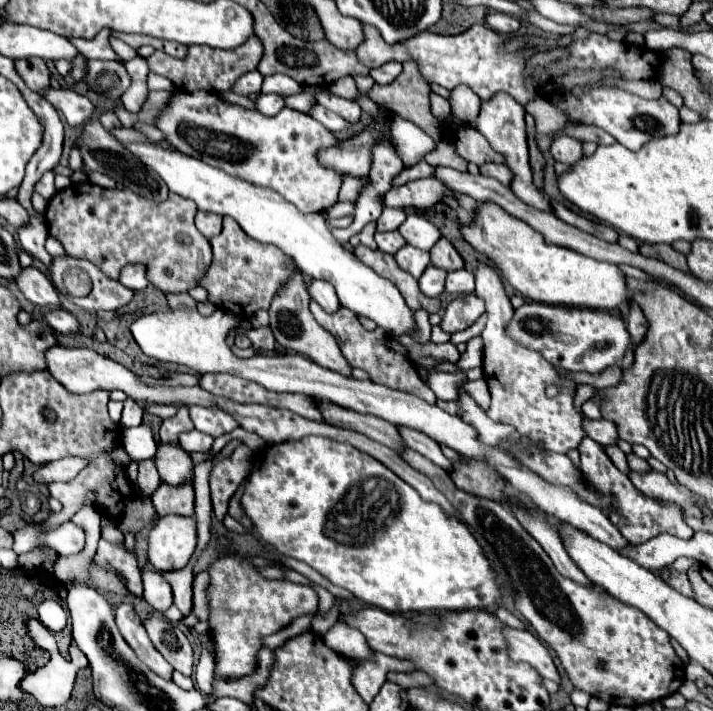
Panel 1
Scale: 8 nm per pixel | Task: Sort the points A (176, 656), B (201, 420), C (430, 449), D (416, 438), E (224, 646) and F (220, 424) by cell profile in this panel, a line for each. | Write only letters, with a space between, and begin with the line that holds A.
A
B F
C D
E

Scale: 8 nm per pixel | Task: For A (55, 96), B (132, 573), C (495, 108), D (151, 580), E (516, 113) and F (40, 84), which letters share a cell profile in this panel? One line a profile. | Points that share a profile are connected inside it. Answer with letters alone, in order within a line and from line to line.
A
B
C E
D
F

